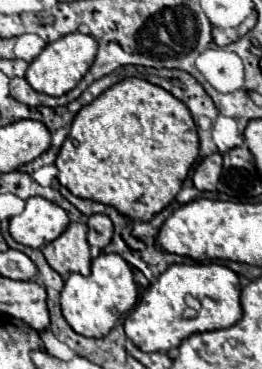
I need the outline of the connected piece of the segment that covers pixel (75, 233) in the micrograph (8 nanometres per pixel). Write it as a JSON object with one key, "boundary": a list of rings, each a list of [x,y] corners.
{"boundary":[[[70,224],[54,242],[42,248],[46,262],[56,270],[64,280],[68,274],[78,272],[82,276],[90,274],[90,244],[86,240],[86,224]]]}

